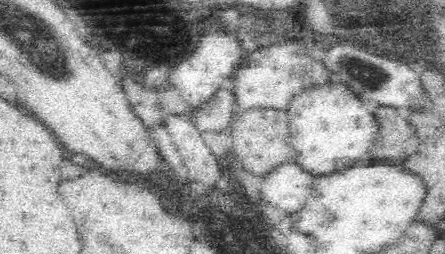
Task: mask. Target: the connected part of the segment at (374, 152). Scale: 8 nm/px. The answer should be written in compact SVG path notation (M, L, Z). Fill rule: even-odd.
M379 106L375 111L381 130L375 144L368 150L367 158L403 162L415 152L418 132L407 113L389 106Z

